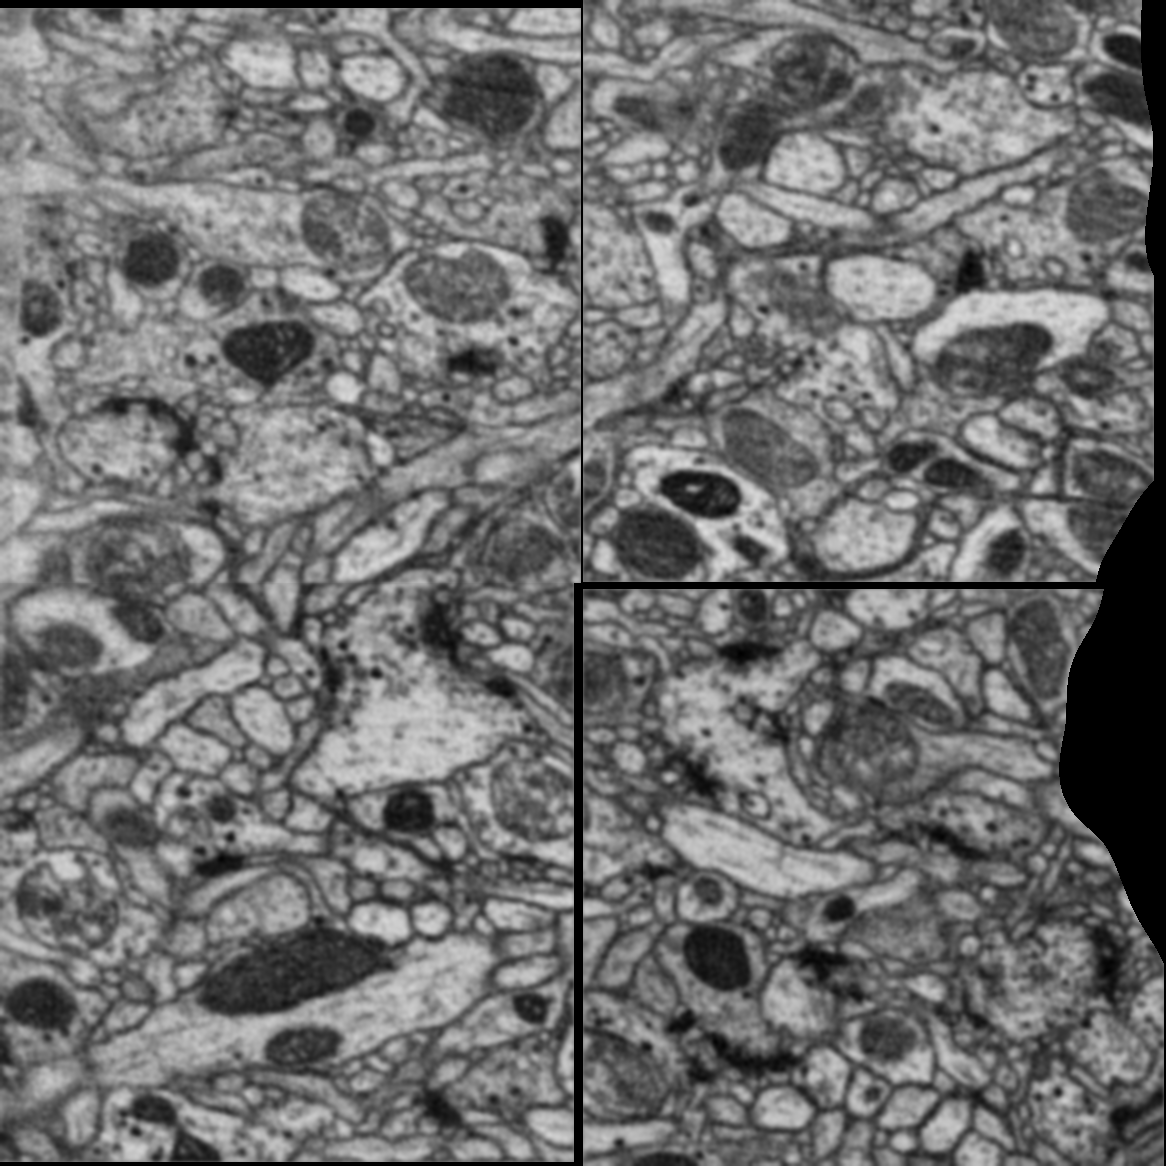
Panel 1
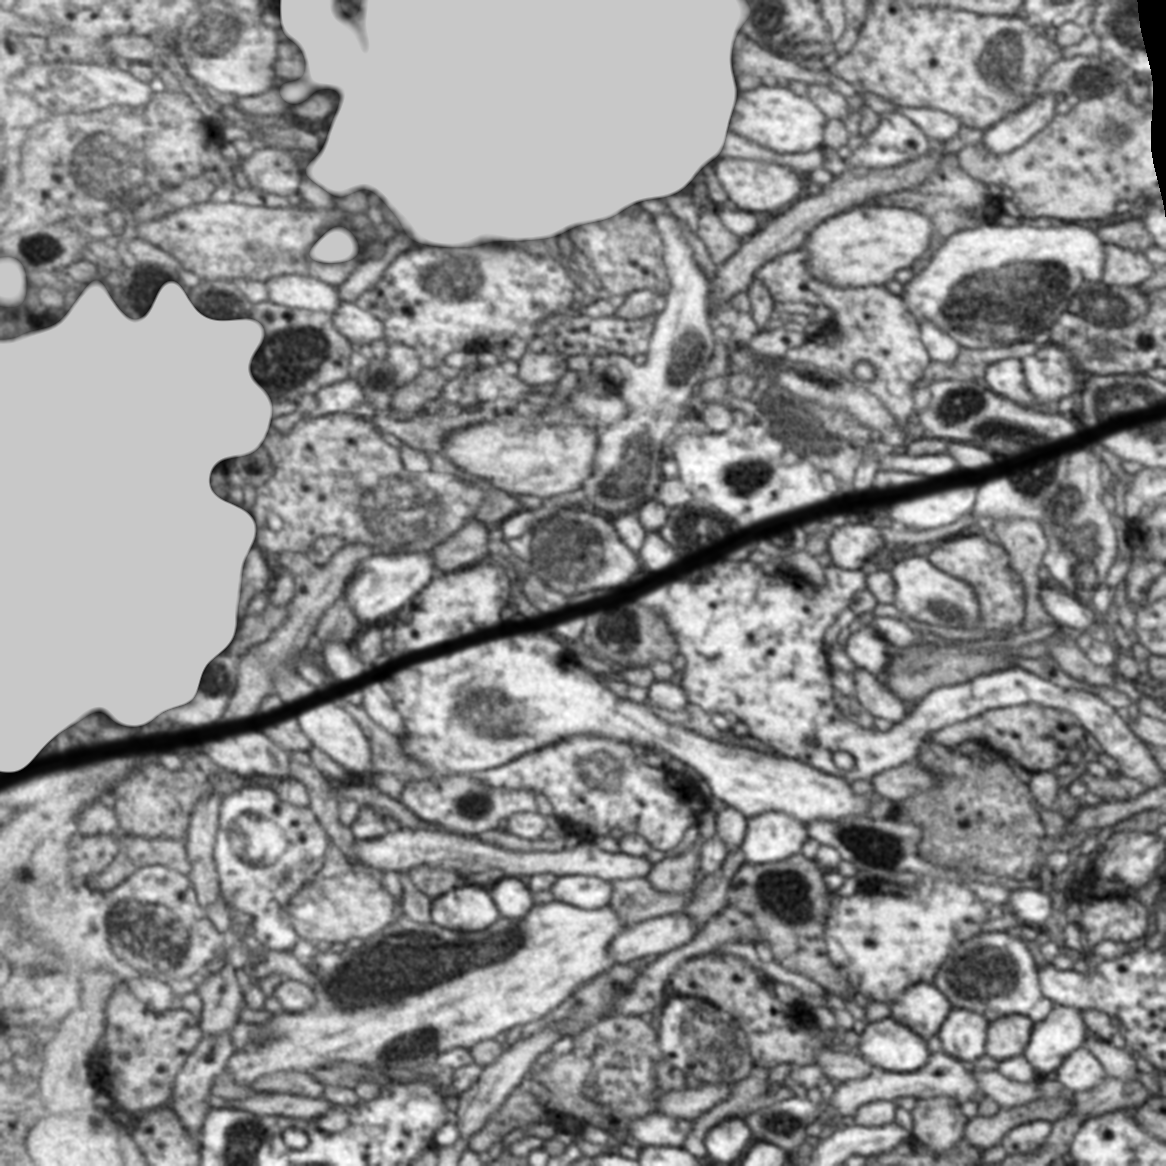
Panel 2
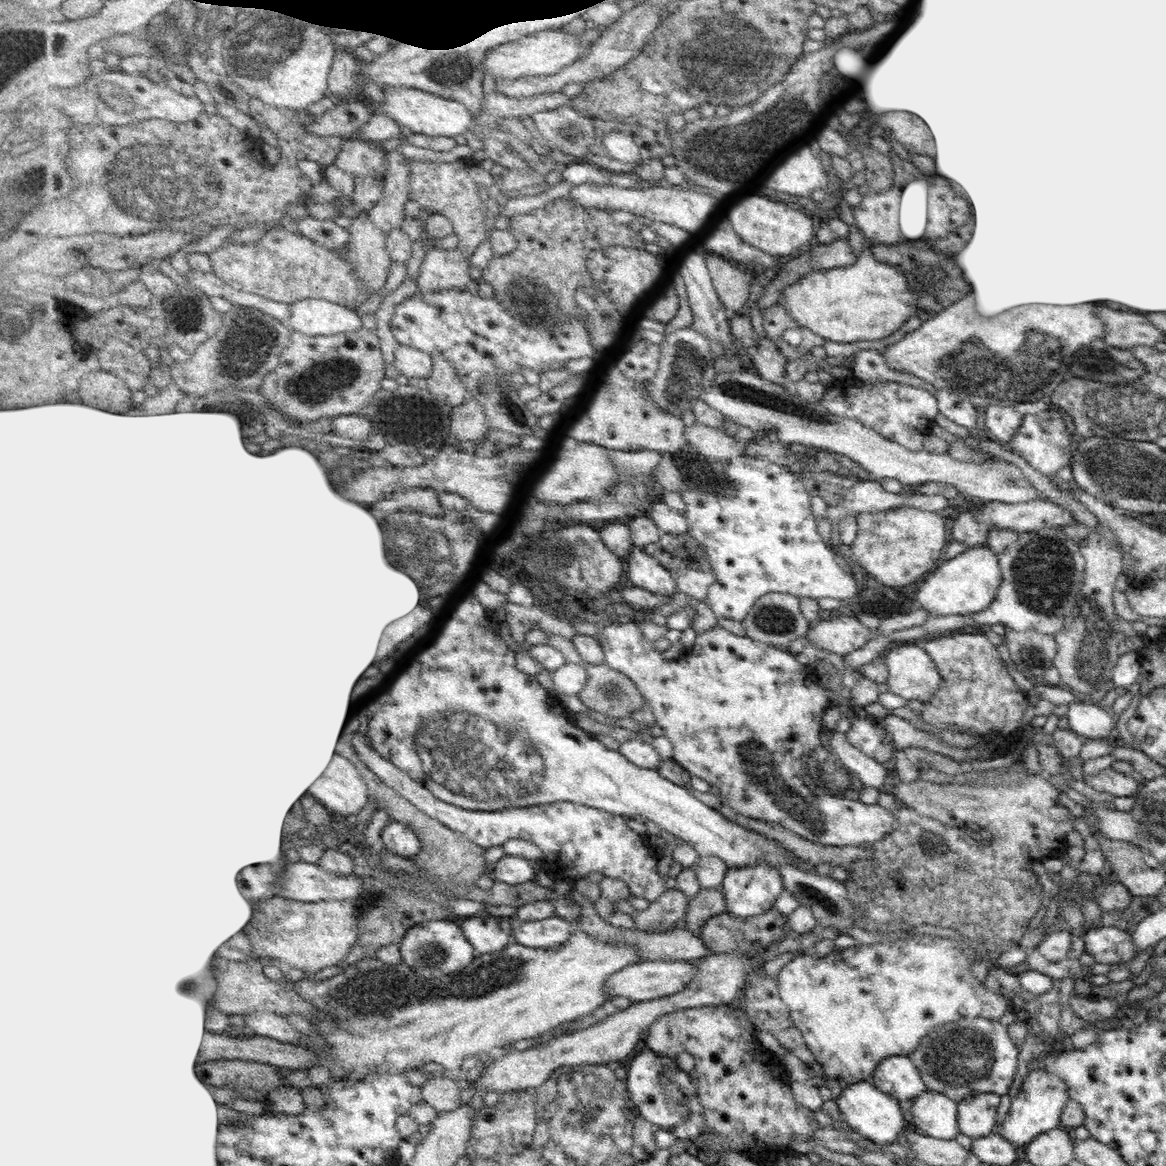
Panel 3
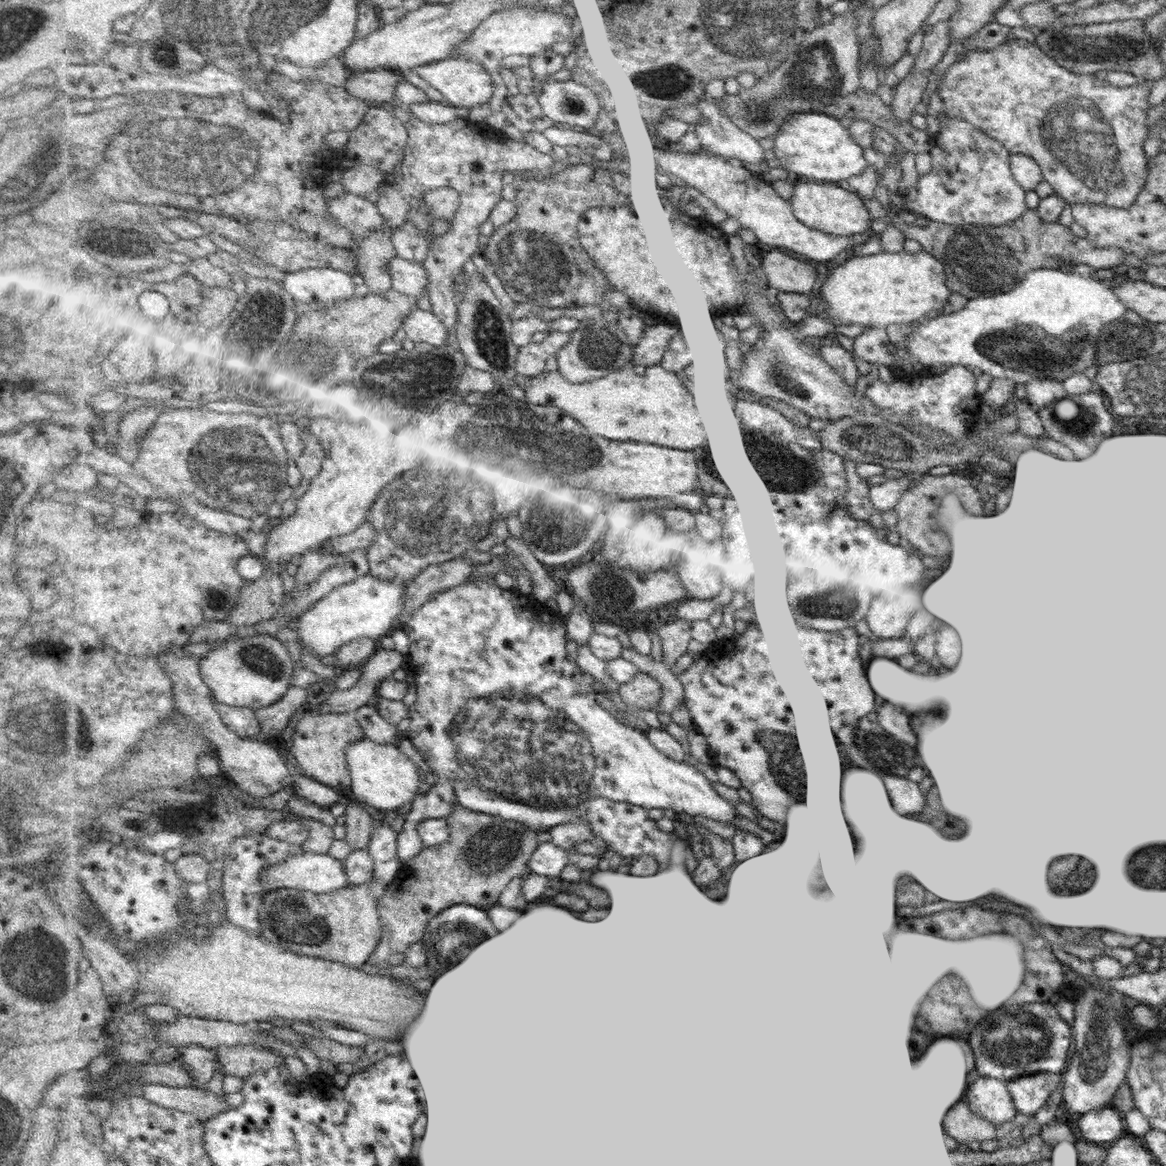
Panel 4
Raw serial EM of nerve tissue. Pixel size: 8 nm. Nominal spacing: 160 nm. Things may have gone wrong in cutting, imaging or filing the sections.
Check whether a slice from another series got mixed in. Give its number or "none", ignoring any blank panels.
none

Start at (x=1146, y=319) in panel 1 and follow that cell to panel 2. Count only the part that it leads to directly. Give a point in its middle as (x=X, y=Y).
(x=1133, y=235)

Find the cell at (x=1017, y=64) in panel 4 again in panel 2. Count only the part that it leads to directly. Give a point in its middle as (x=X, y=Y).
(x=981, y=69)

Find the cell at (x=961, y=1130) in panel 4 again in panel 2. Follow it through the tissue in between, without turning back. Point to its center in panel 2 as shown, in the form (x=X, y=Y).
(x=1010, y=1094)

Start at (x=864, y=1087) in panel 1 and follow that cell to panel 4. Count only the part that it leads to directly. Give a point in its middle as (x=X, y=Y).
(x=989, y=1098)

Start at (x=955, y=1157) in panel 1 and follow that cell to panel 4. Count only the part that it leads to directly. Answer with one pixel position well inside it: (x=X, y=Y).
(x=1102, y=1127)

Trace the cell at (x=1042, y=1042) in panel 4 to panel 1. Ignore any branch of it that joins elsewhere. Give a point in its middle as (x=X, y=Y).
(x=894, y=1044)

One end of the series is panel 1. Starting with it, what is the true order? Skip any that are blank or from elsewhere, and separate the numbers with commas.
1, 2, 3, 4

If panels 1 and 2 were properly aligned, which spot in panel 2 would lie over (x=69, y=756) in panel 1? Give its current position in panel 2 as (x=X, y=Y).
(x=127, y=770)

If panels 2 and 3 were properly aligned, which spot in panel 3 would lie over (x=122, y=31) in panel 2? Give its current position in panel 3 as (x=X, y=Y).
(x=170, y=44)

